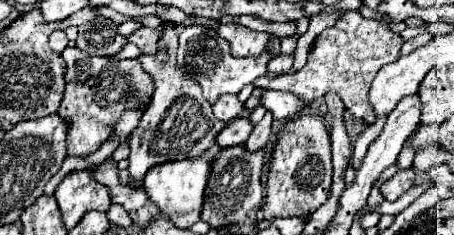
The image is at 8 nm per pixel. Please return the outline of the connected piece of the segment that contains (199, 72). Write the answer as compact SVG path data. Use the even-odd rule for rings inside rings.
M190 25L180 35L180 45L176 53L178 65L186 71L188 79L196 79L202 87L202 95L210 105L218 101L224 93L238 93L244 85L254 83L254 79L266 75L266 63L272 57L270 51L262 53L262 57L240 59L232 55L232 49L226 39L222 39L216 29L204 25Z

